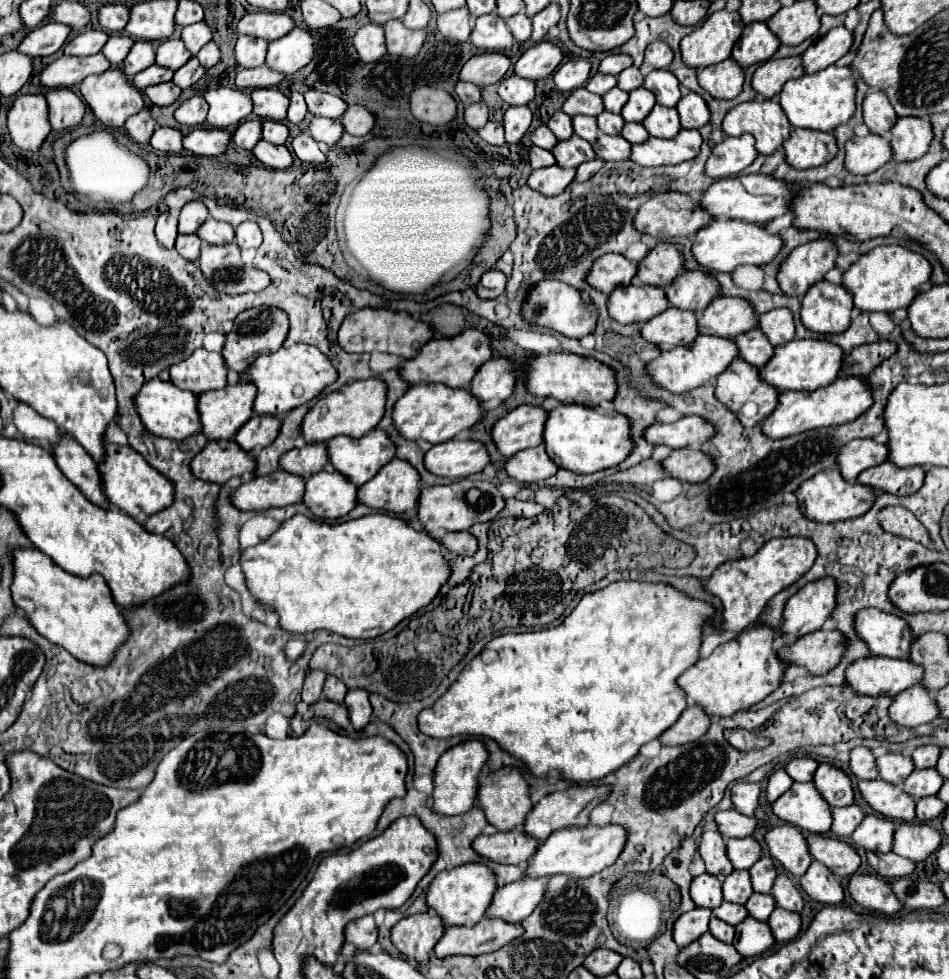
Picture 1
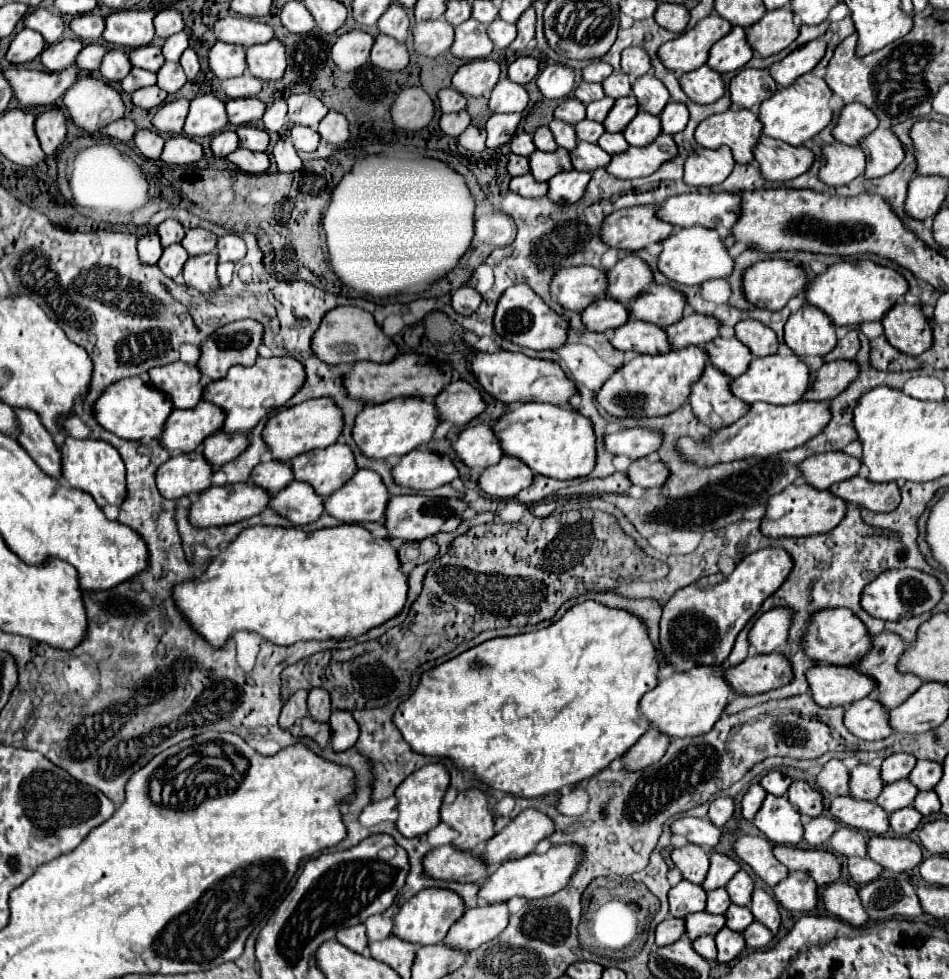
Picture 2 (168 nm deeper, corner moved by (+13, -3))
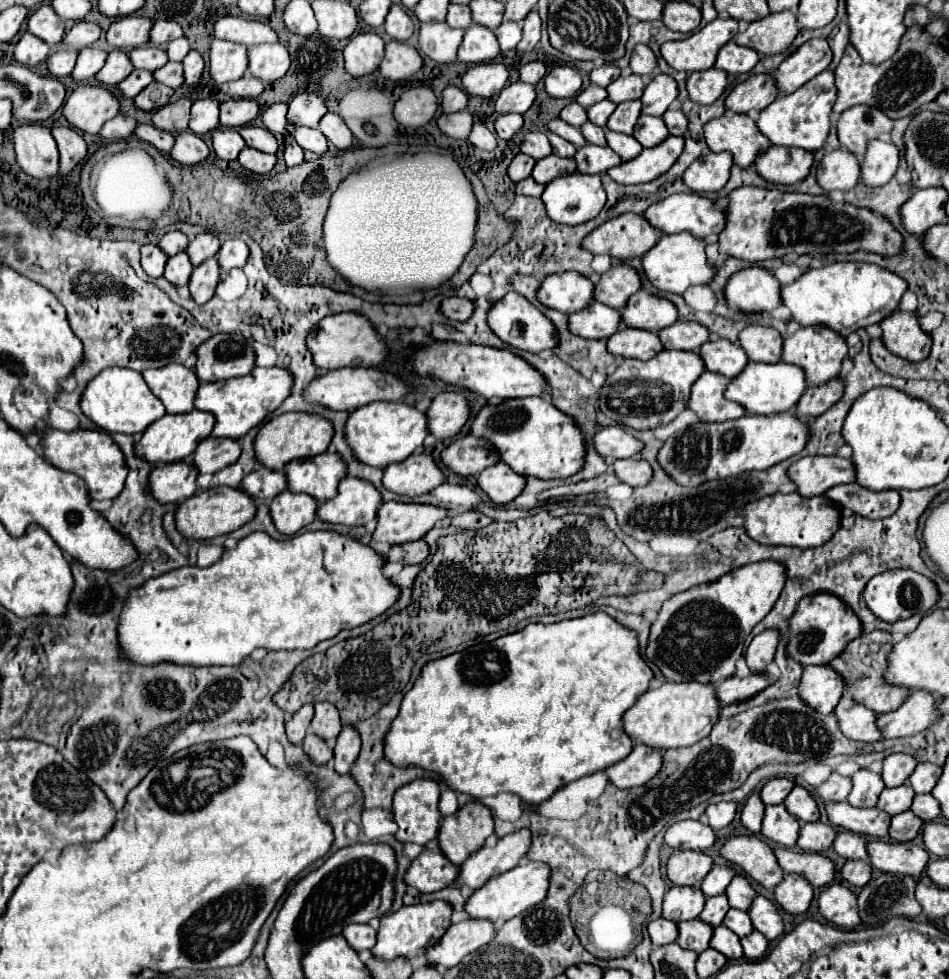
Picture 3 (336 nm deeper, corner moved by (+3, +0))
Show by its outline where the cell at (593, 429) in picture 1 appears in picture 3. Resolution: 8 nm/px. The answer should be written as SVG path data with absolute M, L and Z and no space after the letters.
M541 396L489 402L473 418L469 432L477 438L485 438L485 442L499 452L501 462L527 478L569 478L585 464L581 430L575 426L573 418L561 414L561 410Z

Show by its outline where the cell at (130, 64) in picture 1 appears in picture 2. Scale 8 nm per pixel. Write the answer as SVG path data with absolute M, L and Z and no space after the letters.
M113 49L103 57L103 63L101 63L99 71L105 77L105 81L113 83L113 81L121 81L131 71L131 67L133 65L129 61L129 55L121 49Z

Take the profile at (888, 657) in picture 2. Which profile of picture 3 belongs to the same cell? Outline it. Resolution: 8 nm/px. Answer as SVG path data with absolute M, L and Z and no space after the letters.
M875 630L875 632L863 634L863 636L855 638L853 642L849 642L849 646L845 646L845 650L837 658L833 658L833 662L829 662L829 666L833 670L837 670L841 674L841 678L845 680L845 694L849 694L855 702L867 706L875 714L885 714L885 712L897 710L901 706L901 702L905 700L905 696L909 694L905 688L883 684L883 672L887 670L887 654L889 654L891 646L893 646L891 634L883 632L883 630Z

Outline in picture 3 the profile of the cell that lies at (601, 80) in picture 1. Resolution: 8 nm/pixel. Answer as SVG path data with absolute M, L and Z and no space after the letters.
M589 86L589 88L585 88L585 90L581 90L579 94L577 94L577 98L575 98L575 102L577 104L581 104L583 108L589 108L591 104L595 104L595 102L601 102L601 100L605 100L607 98L607 92L605 92L605 88L601 88L601 86Z

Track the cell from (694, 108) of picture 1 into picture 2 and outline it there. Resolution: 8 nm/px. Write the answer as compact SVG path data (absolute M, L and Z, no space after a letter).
M667 103L663 113L661 113L661 129L663 133L669 133L669 135L675 135L679 131L683 131L687 127L687 121L689 121L689 111L683 103Z

